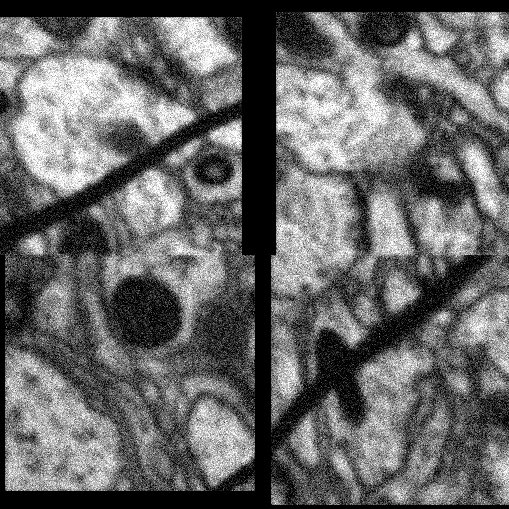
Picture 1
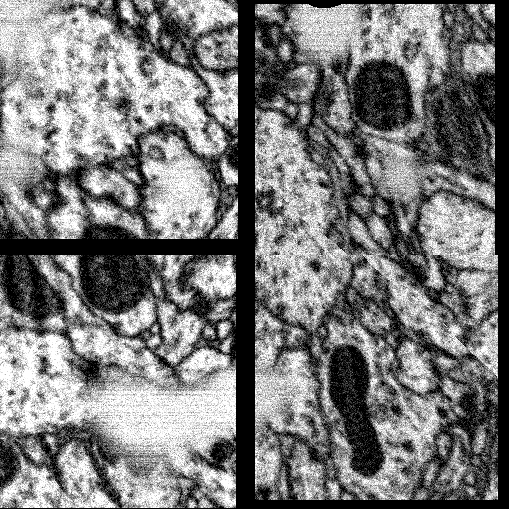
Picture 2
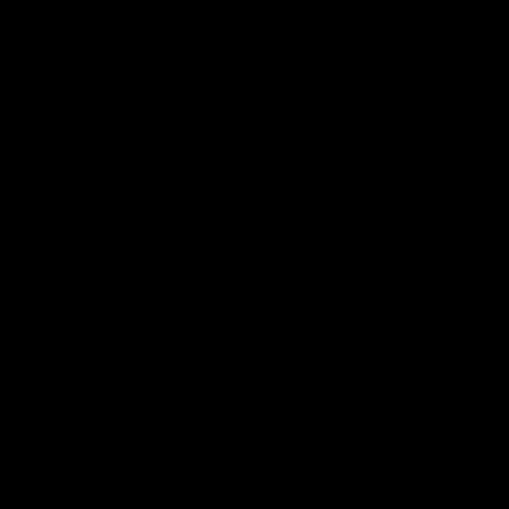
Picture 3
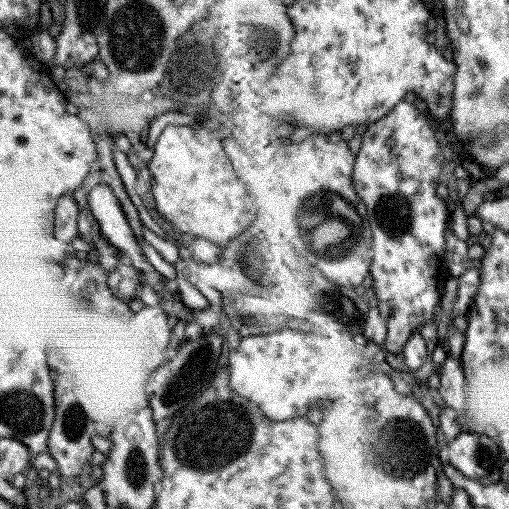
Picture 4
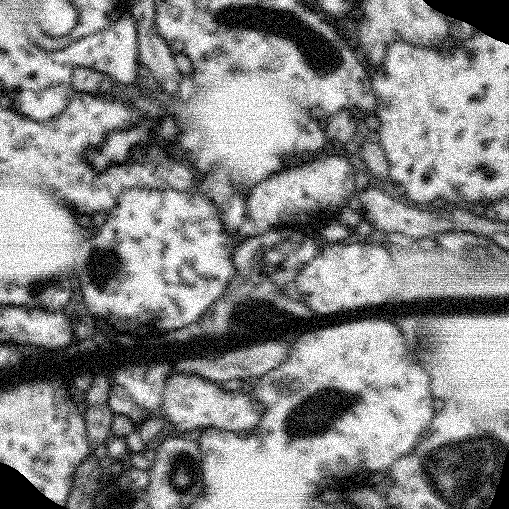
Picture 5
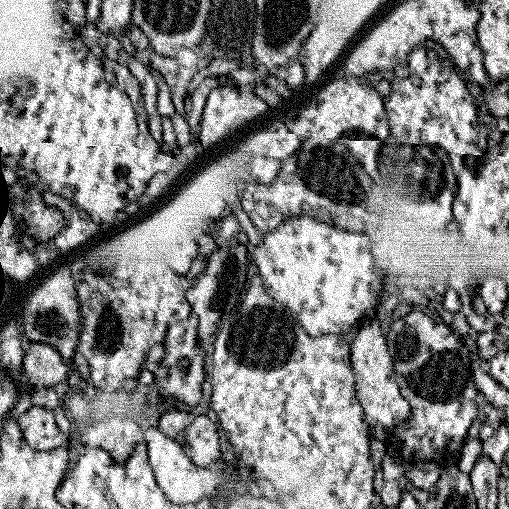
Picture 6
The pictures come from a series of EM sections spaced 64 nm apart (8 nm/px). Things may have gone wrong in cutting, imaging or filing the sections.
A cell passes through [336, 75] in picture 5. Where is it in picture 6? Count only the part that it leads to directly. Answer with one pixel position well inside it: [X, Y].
[127, 292]

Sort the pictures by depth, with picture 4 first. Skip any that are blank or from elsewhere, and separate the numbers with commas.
4, 6, 2, 1, 5

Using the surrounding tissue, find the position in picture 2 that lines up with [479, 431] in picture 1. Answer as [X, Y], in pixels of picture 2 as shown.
[489, 478]

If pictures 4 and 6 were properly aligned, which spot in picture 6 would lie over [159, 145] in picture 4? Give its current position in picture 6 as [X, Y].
[207, 114]

